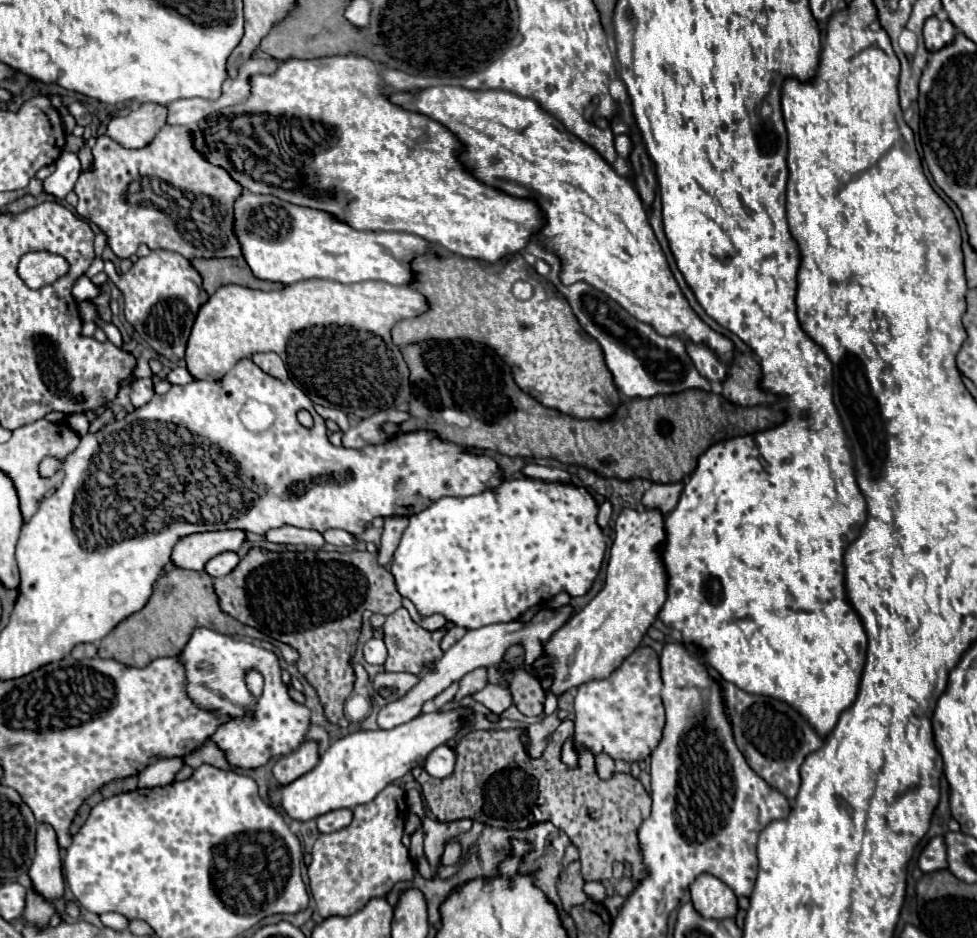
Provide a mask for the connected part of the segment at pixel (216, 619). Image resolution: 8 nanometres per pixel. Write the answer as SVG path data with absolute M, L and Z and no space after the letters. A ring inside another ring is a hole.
M173 568L169 570L169 574L163 574L155 582L149 602L139 612L125 618L119 626L113 628L111 634L107 634L99 642L97 656L113 658L125 666L139 666L139 650L143 650L149 660L177 656L187 644L195 626L205 626L205 628L211 628L211 630L217 630L229 636L261 638L259 630L245 626L237 622L235 618L231 618L229 614L221 612L217 604L217 596L213 592L213 578L207 572ZM227 618L229 618L229 628L227 628Z

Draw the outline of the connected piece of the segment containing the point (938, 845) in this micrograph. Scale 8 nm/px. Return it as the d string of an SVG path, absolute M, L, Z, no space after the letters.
M935 836L933 840L929 840L927 848L919 856L919 868L923 872L935 872L935 870L947 868L945 866L945 838L943 836Z

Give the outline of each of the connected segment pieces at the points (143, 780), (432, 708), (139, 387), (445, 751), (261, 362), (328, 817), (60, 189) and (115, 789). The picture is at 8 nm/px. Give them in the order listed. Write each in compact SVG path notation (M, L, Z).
M163 758L155 764L147 766L139 774L139 788L155 788L155 786L167 786L173 782L173 776L183 766L181 758Z
M455 682L455 684L451 684L443 694L439 694L437 698L433 698L433 700L429 700L429 702L425 702L425 706L423 706L423 710L425 712L439 712L453 696L455 696L455 692L459 690L459 682Z
M137 378L137 380L133 380L133 384L131 384L131 402L133 402L135 408L147 404L153 394L155 392L153 392L151 378Z
M437 746L435 750L431 750L425 758L425 766L423 770L435 778L447 778L451 776L455 766L455 752L449 746Z
M265 352L265 354L253 354L251 360L267 374L279 378L279 380L287 380L287 368L281 362L281 358L275 352Z
M333 810L333 812L317 818L317 828L321 834L331 834L331 832L337 832L337 830L343 830L345 826L349 826L351 818L353 818L351 810Z
M63 152L55 162L55 166L57 166L55 172L43 180L43 192L55 196L57 200L63 200L73 190L81 164L75 154Z
M129 776L129 778L123 778L123 780L113 780L109 784L105 784L103 788L99 788L93 796L89 796L85 802L89 804L89 808L93 808L95 804L99 804L101 800L105 798L111 798L111 796L117 796L117 794L125 794L125 792L133 792L137 790L137 776Z

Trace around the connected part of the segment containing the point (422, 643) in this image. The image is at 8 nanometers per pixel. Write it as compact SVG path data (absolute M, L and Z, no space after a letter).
M399 608L397 612L387 616L387 622L383 626L385 634L385 644L389 650L389 658L385 662L387 672L409 672L409 674L419 674L425 666L433 664L441 656L441 636L443 632L427 632L419 624L415 624L405 608Z

